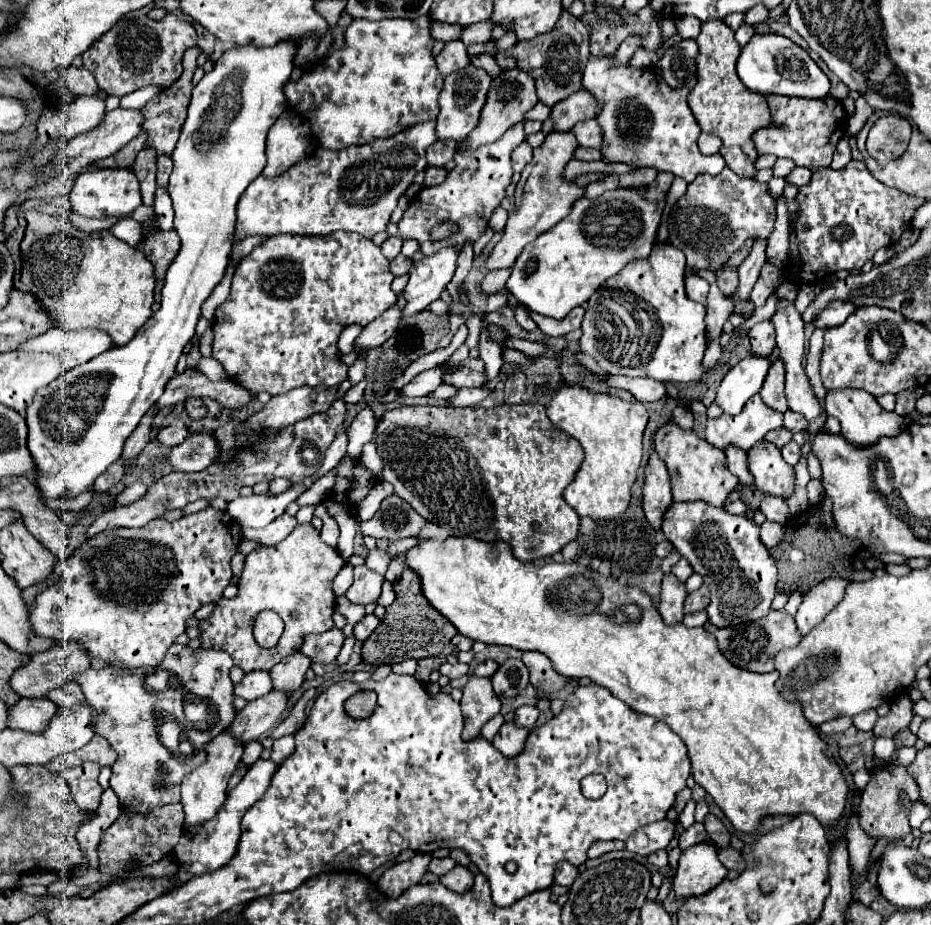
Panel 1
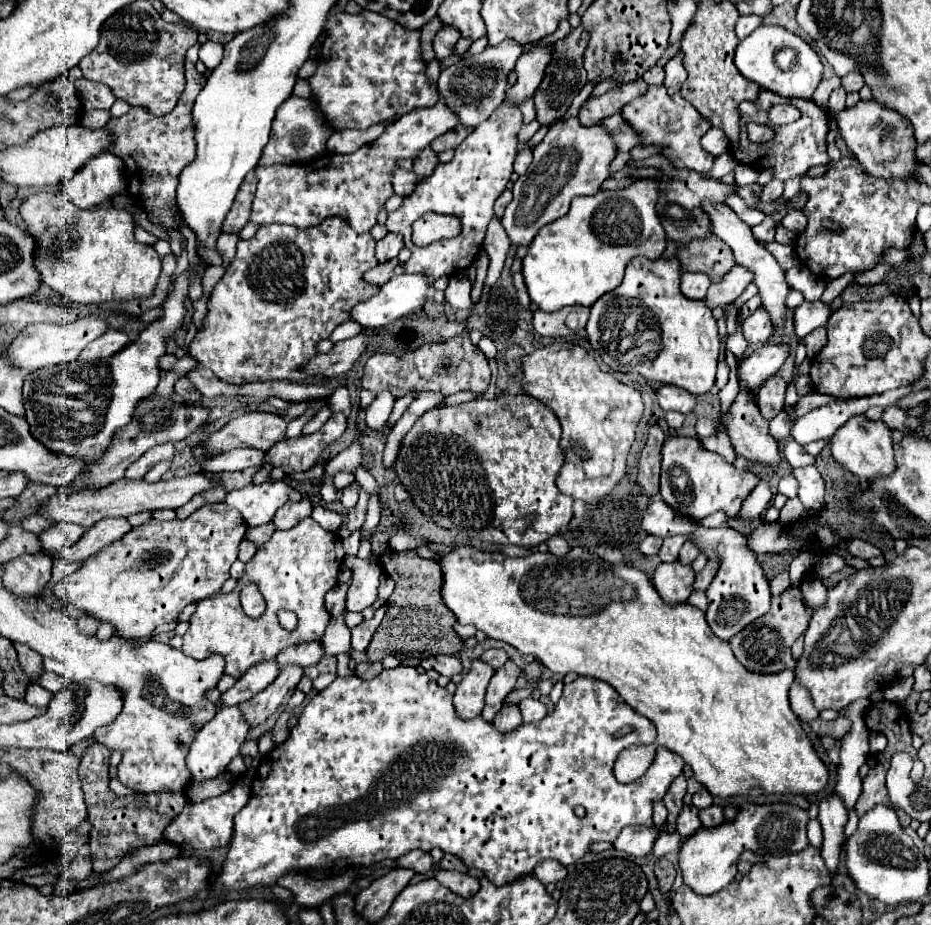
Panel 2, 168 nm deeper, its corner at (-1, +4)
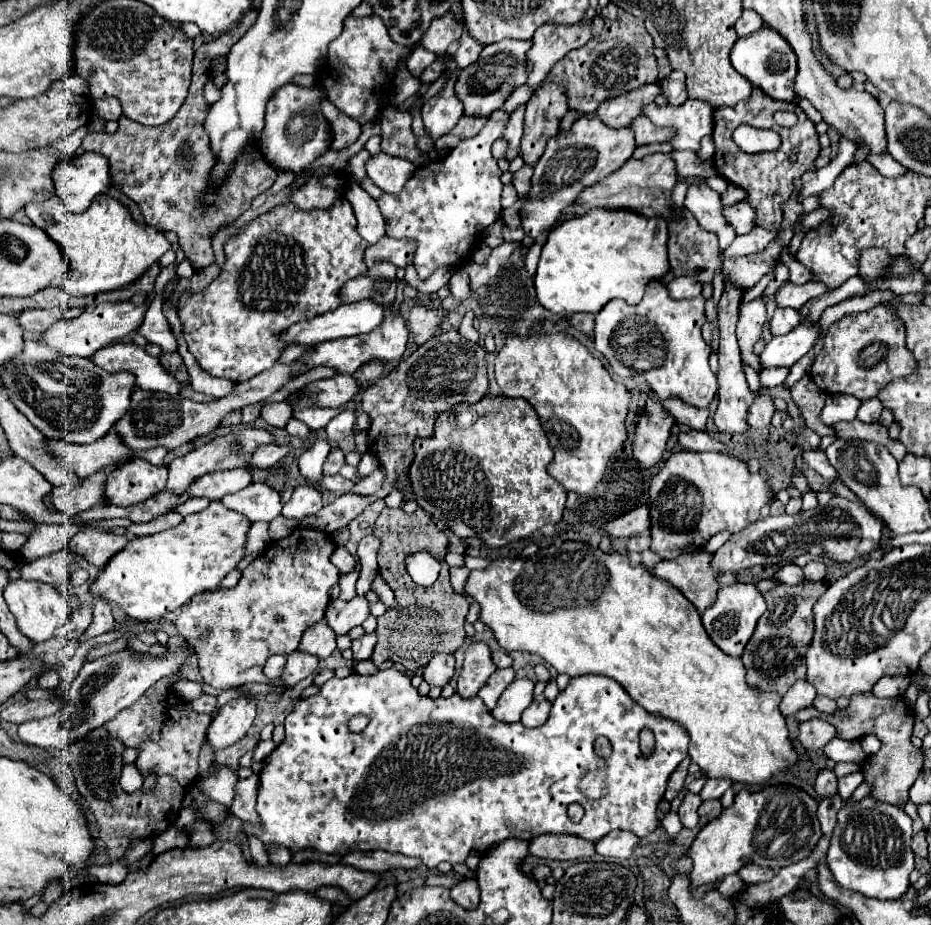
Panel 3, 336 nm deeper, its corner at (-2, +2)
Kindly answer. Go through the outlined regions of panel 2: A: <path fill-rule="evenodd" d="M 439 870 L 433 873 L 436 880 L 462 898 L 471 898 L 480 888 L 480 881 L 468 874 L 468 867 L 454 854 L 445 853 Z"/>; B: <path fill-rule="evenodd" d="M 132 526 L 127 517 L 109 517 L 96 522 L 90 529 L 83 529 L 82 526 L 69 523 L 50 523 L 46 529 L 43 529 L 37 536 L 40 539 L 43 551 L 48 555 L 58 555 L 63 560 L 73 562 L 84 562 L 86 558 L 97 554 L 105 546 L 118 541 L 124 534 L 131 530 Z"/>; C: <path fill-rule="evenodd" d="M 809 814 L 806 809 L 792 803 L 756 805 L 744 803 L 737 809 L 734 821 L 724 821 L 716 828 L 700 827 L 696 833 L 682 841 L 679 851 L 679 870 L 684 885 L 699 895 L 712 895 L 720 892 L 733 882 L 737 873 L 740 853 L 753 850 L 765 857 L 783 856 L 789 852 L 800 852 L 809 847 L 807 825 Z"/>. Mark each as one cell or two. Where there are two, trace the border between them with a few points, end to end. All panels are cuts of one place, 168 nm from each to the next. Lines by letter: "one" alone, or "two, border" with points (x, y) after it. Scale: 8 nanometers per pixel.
A: two, border (439, 869), (446, 868), (467, 873)
B: two, border (85, 529), (75, 542), (64, 547), (57, 554)
C: one

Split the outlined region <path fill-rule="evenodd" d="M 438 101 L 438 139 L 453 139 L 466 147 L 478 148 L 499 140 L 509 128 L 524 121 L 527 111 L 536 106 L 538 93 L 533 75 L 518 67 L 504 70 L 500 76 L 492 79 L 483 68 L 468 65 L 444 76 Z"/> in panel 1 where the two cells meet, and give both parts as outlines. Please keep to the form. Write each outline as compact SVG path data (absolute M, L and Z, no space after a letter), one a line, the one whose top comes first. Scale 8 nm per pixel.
M468 65L444 76L444 83L439 94L440 111L436 119L438 139L453 139L463 143L473 133L480 122L482 108L487 103L492 77L483 68Z
M518 67L512 70L504 70L500 76L492 79L487 103L482 108L480 122L473 130L473 133L469 134L468 138L461 145L478 148L478 146L499 140L509 128L512 128L517 122L524 121L527 111L534 108L537 102L536 81L533 79L532 74L528 74L525 70L521 70Z

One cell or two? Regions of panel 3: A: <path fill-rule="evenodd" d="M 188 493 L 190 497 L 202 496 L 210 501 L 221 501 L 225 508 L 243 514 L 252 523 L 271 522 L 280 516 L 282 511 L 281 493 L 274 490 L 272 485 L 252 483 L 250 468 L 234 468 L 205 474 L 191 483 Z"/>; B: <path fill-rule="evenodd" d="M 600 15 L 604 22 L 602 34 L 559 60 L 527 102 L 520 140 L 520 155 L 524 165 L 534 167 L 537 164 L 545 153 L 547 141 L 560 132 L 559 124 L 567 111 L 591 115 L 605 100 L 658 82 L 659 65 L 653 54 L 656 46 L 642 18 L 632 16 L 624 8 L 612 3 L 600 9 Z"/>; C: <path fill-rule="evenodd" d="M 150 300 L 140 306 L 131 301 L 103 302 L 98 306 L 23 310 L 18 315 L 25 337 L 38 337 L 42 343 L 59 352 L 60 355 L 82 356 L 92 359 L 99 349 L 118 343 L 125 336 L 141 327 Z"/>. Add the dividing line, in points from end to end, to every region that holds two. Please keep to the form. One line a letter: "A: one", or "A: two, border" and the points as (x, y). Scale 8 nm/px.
A: two, border (252, 483), (233, 493), (227, 493), (221, 500)
B: two, border (539, 86), (549, 82), (555, 83), (566, 96), (568, 110)
C: two, border (83, 309), (75, 317), (56, 321), (38, 337)

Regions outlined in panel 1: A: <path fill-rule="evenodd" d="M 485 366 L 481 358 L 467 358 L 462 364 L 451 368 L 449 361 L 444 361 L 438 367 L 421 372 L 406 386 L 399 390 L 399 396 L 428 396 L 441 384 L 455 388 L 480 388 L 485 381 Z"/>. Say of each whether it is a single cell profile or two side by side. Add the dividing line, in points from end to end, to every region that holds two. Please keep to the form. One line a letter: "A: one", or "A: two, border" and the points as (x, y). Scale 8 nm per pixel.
A: two, border (438, 367), (448, 370), (441, 377), (442, 383)

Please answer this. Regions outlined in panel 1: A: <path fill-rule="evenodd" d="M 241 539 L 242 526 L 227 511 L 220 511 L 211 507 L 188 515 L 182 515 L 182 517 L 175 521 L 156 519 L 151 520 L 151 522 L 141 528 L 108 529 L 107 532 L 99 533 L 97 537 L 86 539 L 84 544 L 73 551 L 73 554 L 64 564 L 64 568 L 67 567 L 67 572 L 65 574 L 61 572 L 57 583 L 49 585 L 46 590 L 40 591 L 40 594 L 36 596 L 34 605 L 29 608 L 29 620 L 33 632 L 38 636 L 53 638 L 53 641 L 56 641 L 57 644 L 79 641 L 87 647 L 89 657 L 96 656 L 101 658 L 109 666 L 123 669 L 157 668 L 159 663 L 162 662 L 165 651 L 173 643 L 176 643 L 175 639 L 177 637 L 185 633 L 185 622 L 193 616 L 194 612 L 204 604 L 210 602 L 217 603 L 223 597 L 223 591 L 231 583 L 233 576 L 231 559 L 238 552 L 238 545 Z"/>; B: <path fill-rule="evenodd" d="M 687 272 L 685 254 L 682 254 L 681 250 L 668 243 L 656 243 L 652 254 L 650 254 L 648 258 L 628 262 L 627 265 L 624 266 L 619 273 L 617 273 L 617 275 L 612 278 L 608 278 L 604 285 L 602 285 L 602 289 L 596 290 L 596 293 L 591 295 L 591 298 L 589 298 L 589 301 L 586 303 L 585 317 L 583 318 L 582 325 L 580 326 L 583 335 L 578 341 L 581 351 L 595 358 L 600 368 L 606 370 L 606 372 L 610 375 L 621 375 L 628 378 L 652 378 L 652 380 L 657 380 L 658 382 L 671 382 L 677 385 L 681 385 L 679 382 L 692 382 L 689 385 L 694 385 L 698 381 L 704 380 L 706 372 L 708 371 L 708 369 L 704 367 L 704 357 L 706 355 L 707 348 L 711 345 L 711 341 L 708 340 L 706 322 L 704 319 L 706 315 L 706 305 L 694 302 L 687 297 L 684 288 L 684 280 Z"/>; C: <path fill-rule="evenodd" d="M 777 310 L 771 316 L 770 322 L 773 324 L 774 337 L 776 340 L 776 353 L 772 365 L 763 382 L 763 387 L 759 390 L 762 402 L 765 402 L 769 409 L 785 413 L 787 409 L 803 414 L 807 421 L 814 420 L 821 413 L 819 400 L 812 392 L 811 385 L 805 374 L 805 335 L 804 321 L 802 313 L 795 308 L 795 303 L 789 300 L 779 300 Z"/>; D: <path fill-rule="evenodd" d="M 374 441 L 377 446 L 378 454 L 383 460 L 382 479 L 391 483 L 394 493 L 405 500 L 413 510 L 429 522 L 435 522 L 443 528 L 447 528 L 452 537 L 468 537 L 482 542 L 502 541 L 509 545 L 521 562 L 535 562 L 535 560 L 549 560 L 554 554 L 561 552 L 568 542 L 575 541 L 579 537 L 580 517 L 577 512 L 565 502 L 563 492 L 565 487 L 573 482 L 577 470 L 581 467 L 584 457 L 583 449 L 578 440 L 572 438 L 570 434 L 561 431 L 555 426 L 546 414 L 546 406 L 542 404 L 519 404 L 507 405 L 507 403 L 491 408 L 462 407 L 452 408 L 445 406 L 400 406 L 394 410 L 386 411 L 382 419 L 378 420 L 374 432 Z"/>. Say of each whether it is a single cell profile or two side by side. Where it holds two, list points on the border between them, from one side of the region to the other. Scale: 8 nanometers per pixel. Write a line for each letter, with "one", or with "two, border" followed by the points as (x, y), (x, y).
A: one
B: one
C: two, border (776, 357), (782, 362), (784, 367), (783, 391), (788, 408)
D: one

